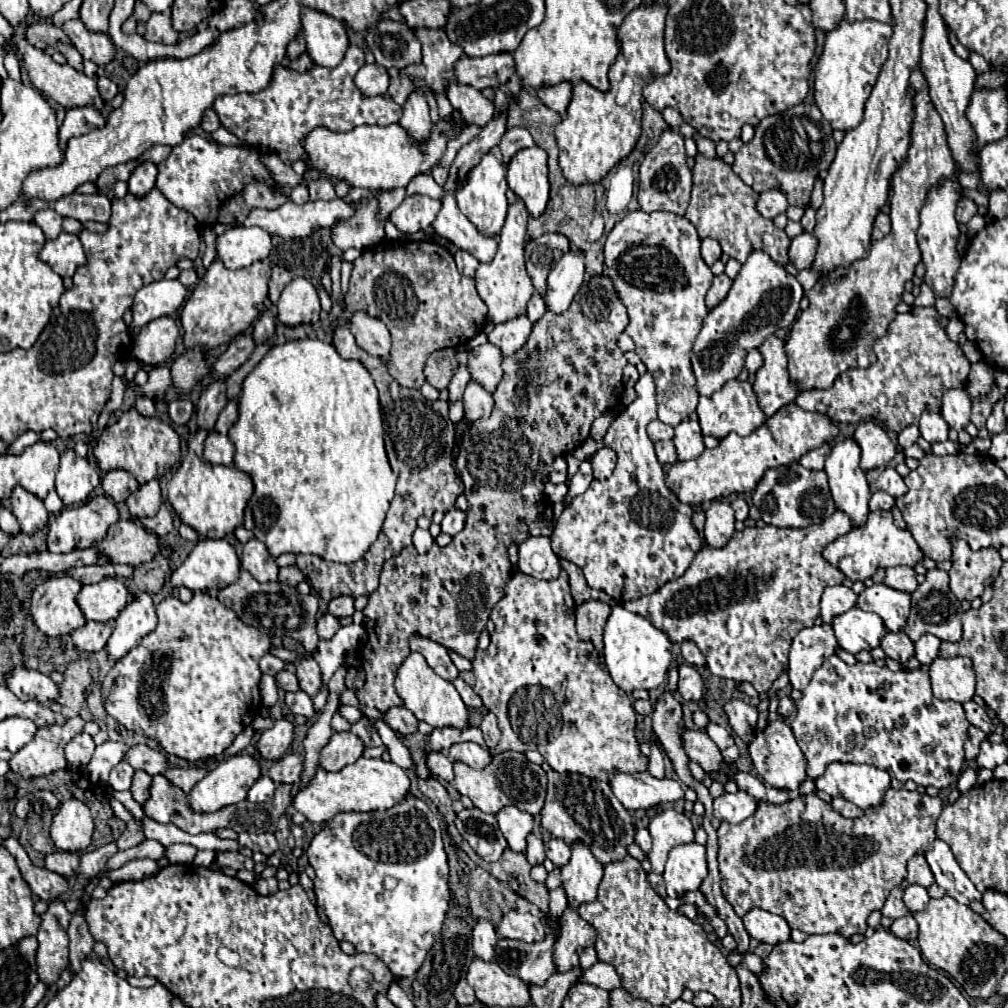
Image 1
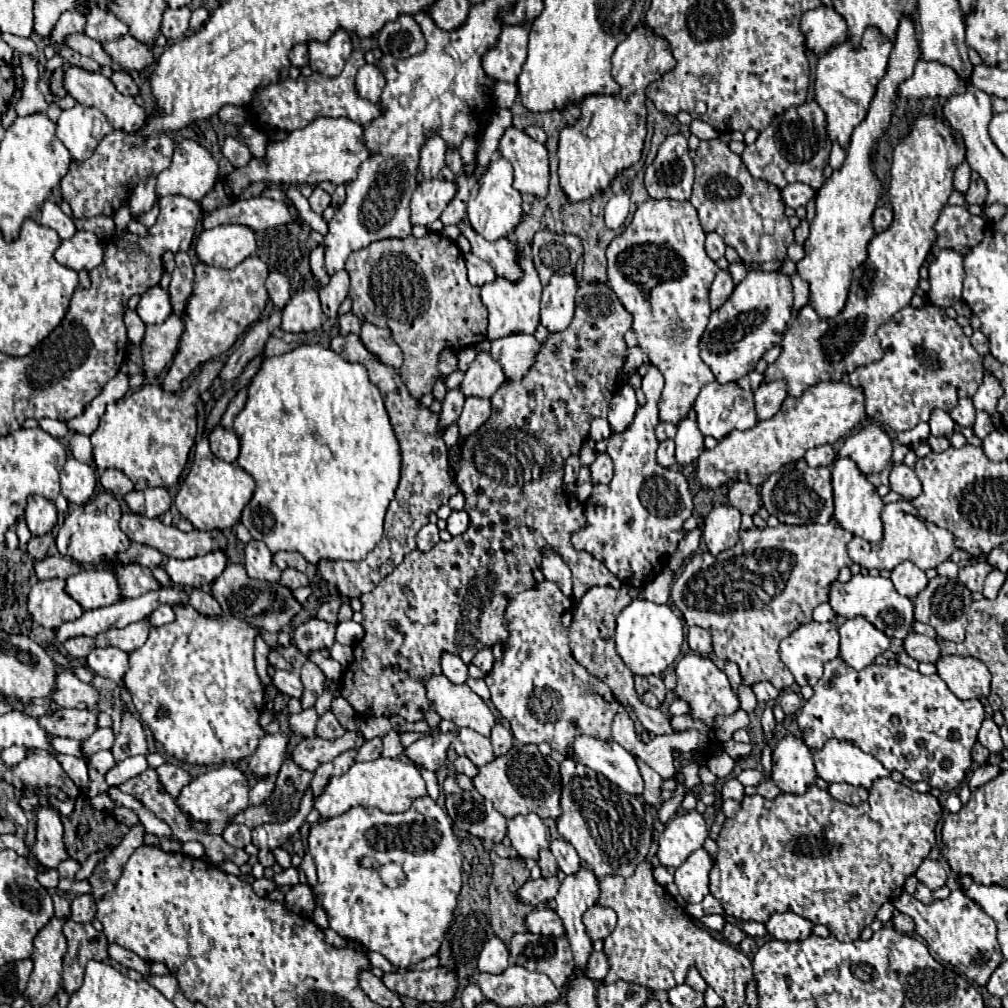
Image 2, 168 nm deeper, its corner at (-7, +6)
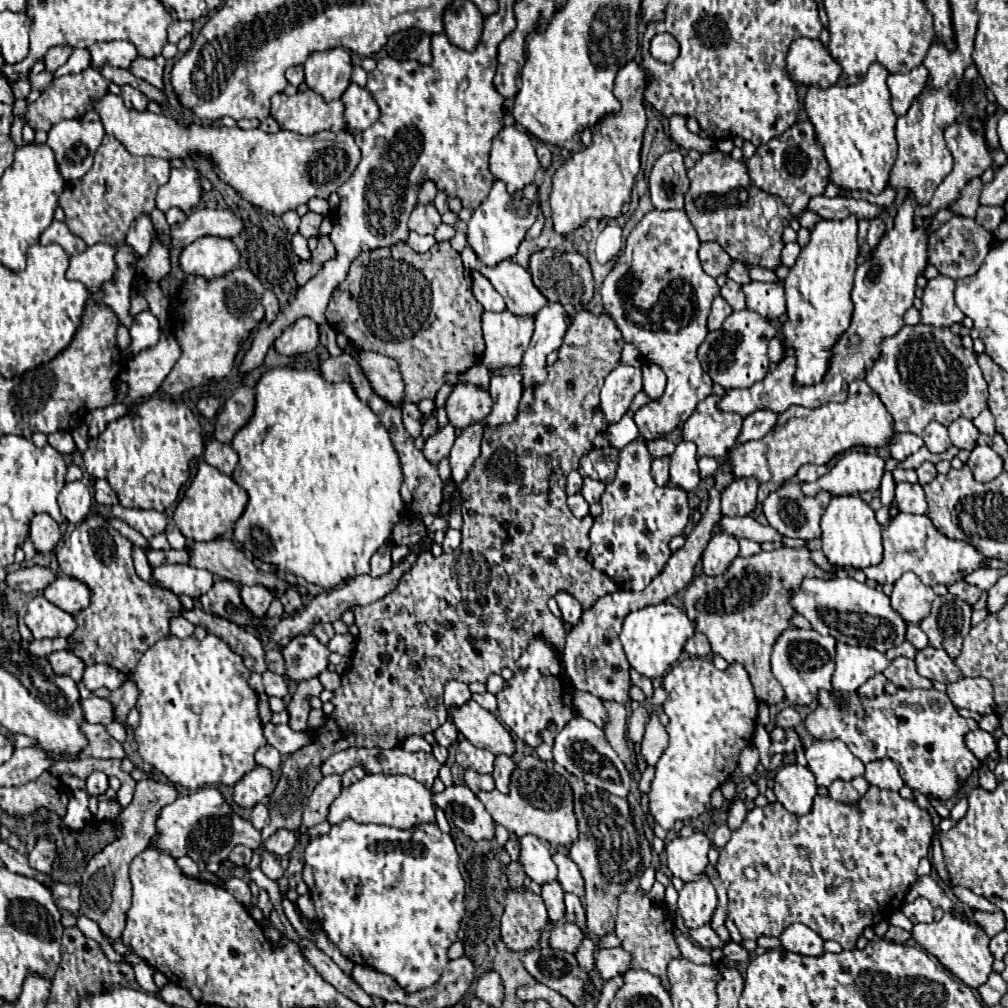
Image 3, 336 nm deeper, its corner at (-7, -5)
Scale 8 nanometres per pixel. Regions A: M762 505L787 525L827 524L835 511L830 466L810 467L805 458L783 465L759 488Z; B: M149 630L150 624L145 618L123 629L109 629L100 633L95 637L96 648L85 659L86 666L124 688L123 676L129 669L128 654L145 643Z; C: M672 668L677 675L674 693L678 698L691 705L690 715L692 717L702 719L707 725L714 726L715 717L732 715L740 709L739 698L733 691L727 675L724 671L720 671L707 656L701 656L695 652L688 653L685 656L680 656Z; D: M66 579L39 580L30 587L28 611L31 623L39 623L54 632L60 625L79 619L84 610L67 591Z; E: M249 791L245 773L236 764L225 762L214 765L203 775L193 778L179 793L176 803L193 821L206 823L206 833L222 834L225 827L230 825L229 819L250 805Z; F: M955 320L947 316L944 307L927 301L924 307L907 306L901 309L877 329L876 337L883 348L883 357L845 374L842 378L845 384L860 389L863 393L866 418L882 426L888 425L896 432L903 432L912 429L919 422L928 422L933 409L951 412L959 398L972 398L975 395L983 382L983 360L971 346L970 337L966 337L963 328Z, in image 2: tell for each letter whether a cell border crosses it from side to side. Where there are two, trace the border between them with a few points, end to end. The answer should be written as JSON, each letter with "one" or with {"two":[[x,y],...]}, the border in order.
{"A":"one","B":{"two":[[96,647],[118,646],[127,654]]},"C":"one","D":"one","E":"one","F":"one"}

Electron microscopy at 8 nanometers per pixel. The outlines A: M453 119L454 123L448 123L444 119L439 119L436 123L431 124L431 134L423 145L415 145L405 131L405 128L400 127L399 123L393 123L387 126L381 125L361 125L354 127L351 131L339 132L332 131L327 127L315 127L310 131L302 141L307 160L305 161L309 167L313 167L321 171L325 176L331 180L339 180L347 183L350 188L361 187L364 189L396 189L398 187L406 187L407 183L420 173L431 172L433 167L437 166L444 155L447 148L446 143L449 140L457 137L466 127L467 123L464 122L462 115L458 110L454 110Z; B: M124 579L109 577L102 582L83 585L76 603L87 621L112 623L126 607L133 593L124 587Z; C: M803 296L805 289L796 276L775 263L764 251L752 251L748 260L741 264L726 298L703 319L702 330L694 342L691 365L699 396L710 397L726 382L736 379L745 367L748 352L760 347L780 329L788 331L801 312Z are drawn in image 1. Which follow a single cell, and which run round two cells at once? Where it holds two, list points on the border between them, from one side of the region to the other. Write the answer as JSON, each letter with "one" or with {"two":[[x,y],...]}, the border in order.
{"A":"one","B":"one","C":"one"}

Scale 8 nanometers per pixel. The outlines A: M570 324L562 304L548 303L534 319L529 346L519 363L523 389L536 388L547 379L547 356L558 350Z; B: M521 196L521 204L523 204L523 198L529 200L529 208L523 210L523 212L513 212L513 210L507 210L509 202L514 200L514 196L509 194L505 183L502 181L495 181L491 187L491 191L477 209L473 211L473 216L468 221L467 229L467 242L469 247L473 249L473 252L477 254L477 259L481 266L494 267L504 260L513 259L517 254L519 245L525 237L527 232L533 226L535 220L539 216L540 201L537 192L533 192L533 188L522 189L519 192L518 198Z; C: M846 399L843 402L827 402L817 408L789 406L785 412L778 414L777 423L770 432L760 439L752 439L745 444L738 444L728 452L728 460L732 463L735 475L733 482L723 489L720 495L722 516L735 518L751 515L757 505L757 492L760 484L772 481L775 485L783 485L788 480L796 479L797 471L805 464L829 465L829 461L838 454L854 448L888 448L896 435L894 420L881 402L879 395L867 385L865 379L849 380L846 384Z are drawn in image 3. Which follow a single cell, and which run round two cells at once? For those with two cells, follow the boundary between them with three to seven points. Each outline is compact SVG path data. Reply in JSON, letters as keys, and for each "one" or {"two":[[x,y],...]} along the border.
{"A":"one","B":"one","C":{"two":[[735,478],[738,476],[753,476],[759,484]]}}

